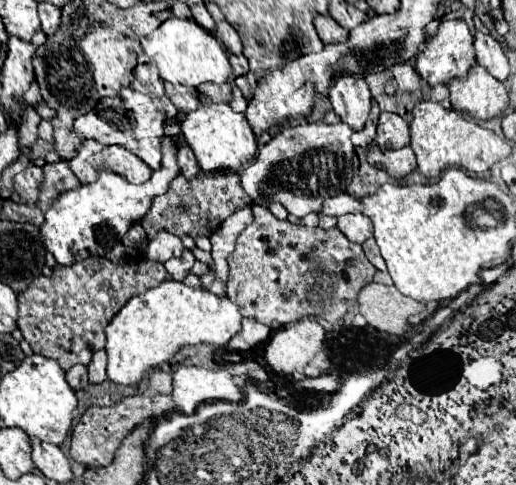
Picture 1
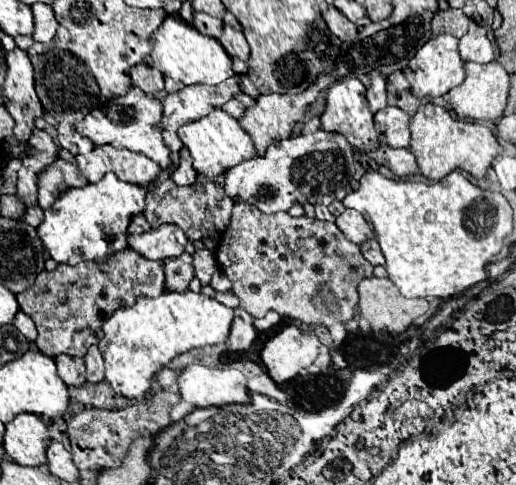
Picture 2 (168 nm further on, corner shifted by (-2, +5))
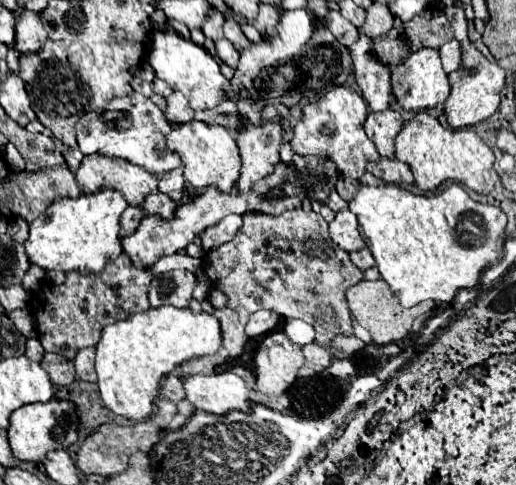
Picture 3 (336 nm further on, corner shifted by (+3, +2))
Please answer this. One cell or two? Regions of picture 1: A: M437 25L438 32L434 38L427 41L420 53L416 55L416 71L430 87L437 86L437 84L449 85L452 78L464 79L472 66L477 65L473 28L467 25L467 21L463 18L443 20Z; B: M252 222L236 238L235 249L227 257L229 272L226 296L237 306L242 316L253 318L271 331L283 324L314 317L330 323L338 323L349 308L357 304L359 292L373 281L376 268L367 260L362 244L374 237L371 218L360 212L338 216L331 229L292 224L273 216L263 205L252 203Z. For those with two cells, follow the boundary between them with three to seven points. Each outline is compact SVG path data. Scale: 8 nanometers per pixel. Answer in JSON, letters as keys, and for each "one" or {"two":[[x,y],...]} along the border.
{"A":"one","B":{"two":[[335,226],[352,241],[361,245]]}}

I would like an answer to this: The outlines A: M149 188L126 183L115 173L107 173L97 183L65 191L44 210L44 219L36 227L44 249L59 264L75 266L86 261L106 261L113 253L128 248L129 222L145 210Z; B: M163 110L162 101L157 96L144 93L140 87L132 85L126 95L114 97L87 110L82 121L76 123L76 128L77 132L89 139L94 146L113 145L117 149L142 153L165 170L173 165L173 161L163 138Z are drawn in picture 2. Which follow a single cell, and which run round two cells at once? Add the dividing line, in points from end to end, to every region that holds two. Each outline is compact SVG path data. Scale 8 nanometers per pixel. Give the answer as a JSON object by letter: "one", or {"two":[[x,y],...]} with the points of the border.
{"A":"one","B":"one"}

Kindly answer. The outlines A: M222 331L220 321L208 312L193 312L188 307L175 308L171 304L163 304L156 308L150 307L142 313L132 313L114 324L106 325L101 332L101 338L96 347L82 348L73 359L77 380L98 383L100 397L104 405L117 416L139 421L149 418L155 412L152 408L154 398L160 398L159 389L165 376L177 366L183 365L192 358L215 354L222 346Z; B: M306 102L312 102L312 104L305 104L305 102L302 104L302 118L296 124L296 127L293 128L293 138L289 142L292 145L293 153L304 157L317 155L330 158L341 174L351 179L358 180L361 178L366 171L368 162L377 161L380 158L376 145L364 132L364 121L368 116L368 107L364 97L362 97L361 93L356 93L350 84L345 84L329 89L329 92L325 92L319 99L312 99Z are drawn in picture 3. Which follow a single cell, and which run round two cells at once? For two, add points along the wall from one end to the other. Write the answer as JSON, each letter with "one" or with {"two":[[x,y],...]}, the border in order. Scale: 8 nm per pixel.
{"A":{"two":[[95,347],[94,369],[97,382]]},"B":"one"}

